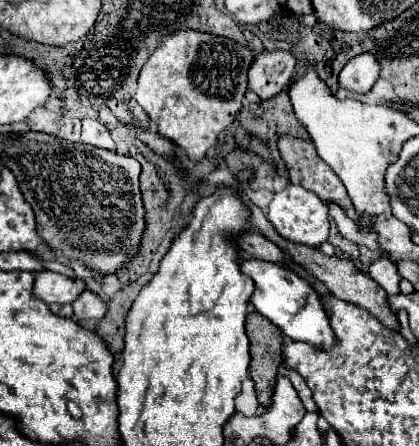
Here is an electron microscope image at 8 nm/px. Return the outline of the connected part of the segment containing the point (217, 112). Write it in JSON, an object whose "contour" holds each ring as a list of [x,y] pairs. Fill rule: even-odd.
{"contour":[[[199,31],[173,33],[163,39],[163,43],[141,67],[135,99],[145,109],[149,121],[159,131],[159,135],[173,141],[175,147],[183,149],[187,157],[197,163],[207,155],[209,149],[217,145],[219,133],[235,121],[243,103],[243,95],[247,91],[247,69],[251,61],[253,53],[247,47],[239,47],[235,41],[227,41],[223,37]]]}

